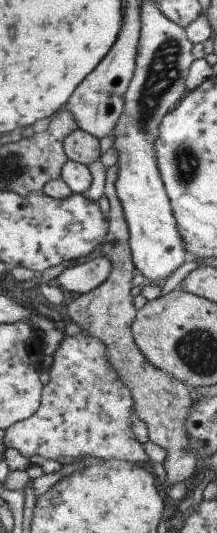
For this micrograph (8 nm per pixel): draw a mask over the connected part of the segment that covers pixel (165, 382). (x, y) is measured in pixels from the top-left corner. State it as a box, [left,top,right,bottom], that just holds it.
[66,163,199,485]

